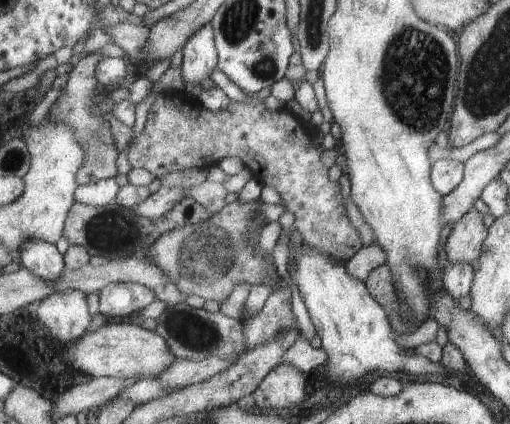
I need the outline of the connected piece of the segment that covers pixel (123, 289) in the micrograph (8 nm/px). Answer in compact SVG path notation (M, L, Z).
M111 283L98 292L99 312L105 317L131 316L157 301L157 294L137 283Z

